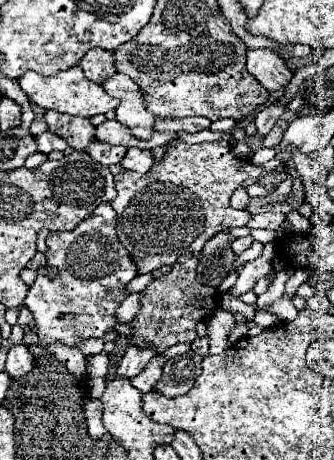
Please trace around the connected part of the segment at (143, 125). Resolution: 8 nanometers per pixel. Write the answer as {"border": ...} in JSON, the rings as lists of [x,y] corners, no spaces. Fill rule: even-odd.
{"border":[[[115,73],[113,77],[105,79],[101,85],[109,95],[113,95],[121,101],[115,109],[117,121],[125,123],[137,139],[143,139],[143,141],[151,139],[155,133],[155,129],[153,129],[155,127],[155,115],[147,111],[145,95],[133,83],[133,79],[125,77],[121,73]]]}

